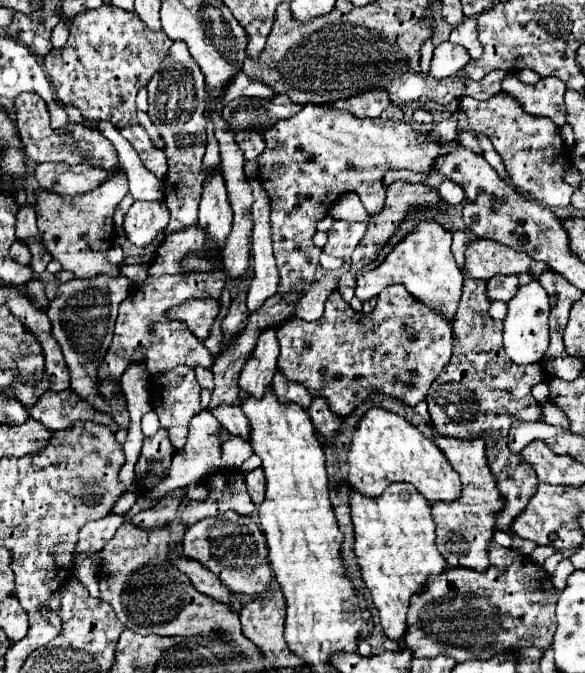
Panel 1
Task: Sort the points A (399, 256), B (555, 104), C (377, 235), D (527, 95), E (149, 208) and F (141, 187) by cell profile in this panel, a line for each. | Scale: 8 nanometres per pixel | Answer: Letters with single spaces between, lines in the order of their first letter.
A
B D
C
E
F

